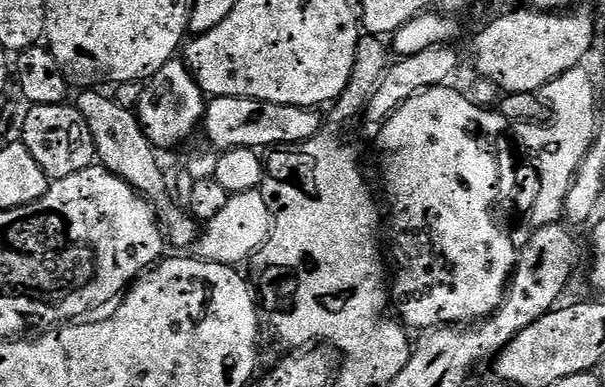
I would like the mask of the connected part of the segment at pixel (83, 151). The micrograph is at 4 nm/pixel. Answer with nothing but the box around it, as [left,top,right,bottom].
[19,102,97,181]

